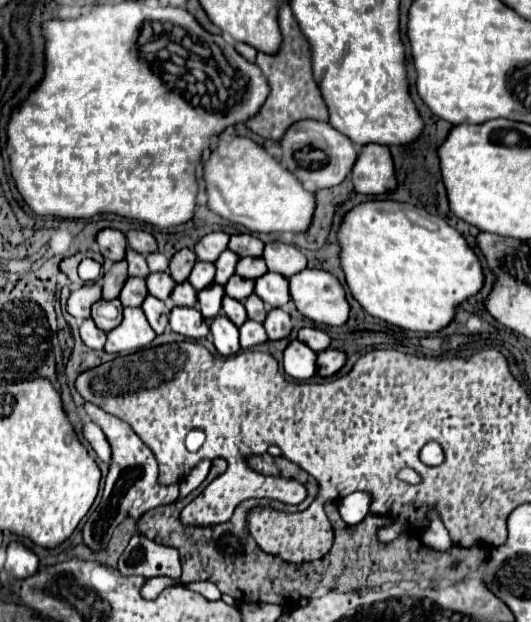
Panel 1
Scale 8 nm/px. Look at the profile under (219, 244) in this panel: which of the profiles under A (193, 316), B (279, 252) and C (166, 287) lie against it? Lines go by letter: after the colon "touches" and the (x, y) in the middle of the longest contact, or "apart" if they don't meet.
A: apart
B: apart
C: apart

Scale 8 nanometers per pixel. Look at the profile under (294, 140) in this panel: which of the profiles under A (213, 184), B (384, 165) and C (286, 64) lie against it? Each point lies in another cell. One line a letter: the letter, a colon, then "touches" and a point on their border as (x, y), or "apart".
A: touches (294, 175)
B: touches (355, 161)
C: touches (301, 120)

